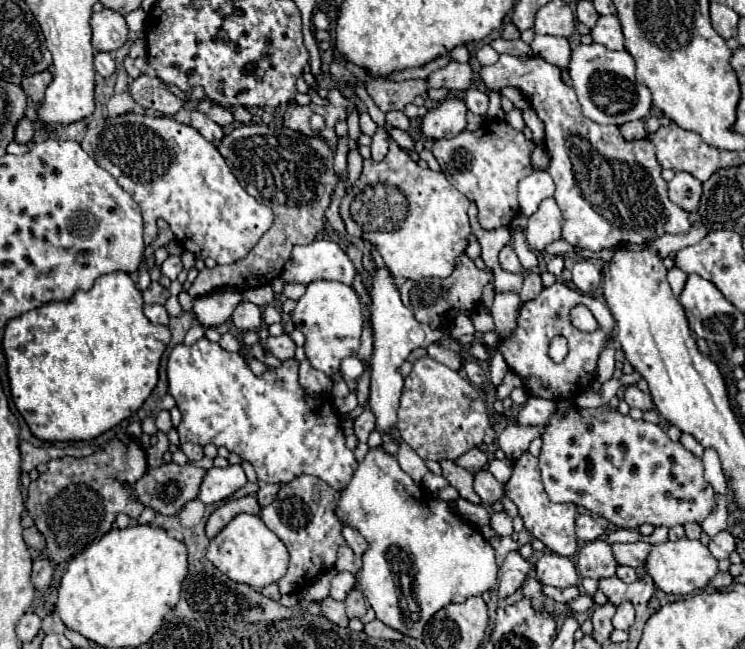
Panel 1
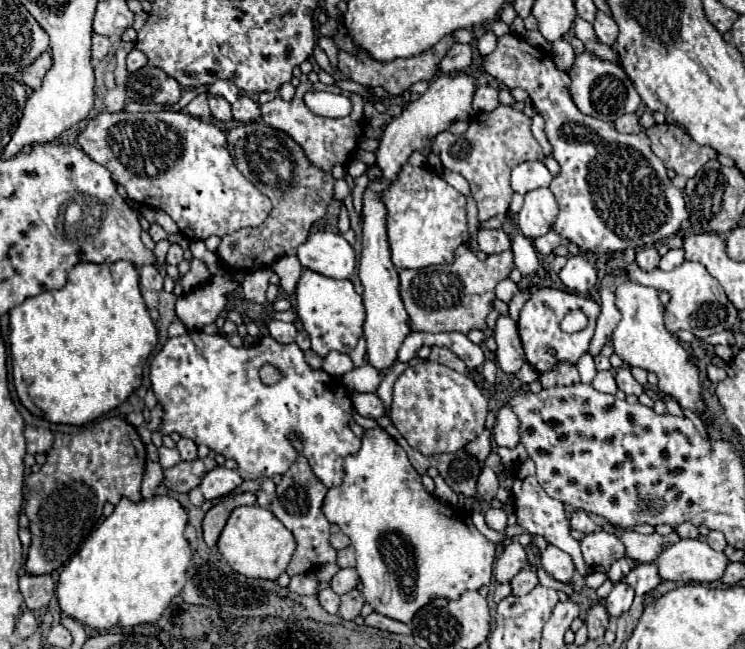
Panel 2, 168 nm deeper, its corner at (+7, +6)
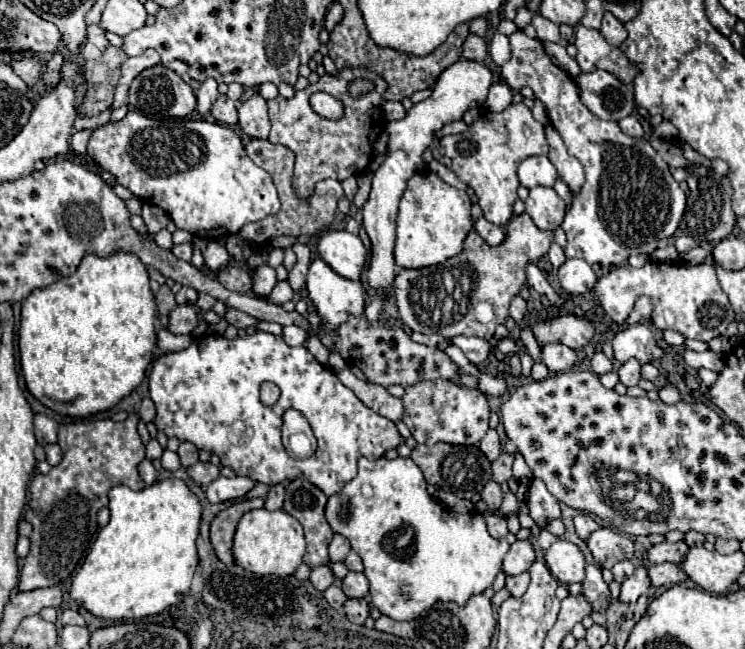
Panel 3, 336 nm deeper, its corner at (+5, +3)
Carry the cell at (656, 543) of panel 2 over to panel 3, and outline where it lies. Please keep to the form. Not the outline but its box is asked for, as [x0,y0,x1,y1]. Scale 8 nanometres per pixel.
[648,542,688,564]

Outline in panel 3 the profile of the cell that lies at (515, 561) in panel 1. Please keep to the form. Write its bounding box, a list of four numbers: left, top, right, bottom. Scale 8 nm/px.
[502,540,536,576]

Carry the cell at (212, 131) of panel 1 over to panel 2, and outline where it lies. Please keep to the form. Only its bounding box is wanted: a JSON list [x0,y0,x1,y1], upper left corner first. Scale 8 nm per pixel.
[186,93,212,121]

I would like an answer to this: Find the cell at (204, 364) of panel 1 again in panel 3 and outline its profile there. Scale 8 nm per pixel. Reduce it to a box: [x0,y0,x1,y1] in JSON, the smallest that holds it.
[148,330,404,496]

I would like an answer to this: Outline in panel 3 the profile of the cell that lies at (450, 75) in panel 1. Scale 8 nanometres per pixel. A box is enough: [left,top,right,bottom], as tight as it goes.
[462,34,486,62]

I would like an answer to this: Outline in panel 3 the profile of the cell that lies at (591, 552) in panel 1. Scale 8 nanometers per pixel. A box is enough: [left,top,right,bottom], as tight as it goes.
[586,528,634,570]

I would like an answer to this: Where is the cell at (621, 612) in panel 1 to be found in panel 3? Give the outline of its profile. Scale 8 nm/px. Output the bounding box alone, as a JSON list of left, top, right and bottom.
[620,566,650,604]

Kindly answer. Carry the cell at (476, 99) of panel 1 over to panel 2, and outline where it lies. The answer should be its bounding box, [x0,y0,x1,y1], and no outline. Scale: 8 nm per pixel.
[472,85,500,111]

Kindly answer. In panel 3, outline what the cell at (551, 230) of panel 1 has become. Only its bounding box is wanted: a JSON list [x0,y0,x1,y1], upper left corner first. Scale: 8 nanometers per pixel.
[526,186,566,230]

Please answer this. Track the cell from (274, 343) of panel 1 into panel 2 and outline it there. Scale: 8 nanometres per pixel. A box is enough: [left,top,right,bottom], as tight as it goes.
[268,321,298,343]

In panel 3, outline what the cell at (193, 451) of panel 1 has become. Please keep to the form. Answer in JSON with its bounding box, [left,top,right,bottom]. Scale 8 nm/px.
[178,442,198,466]

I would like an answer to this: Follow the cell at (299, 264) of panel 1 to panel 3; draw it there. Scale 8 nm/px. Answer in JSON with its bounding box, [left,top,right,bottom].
[316,230,366,280]

